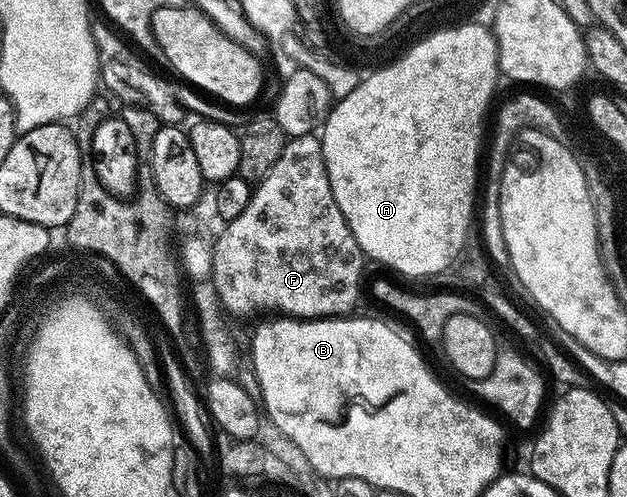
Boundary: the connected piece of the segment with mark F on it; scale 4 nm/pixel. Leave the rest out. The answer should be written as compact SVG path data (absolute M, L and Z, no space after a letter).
M310 134L307 136L294 136L286 139L285 149L283 154L279 154L279 162L275 162L275 166L271 166L271 170L264 176L262 180L256 181L255 187L253 188L253 197L251 202L247 202L247 210L243 210L243 214L239 214L239 218L228 221L224 225L225 229L221 232L221 237L215 240L213 244L213 275L211 277L211 284L217 287L217 296L221 299L220 307L224 309L226 313L234 312L237 316L249 316L252 312L261 312L266 308L266 313L269 314L280 314L285 318L296 318L298 320L320 320L322 318L345 318L354 311L353 308L357 304L357 299L361 296L361 275L365 272L365 264L367 265L367 257L362 252L359 242L355 242L355 234L351 234L351 230L347 226L347 218L343 218L343 210L339 210L339 202L335 202L335 194L331 194L331 182L327 178L327 170L325 169L325 159L321 153L321 142L316 135Z

